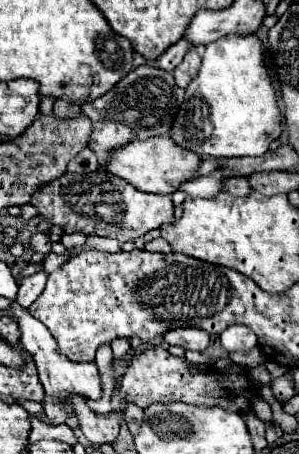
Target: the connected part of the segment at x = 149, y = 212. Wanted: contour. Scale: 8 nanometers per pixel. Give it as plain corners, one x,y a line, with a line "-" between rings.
97,169
93,173
65,173
57,181
51,181
47,185
41,185
37,193
31,197
31,205
49,219
53,225
61,225
65,233
89,233
89,235
101,235
101,237
113,237
117,241
133,241
137,237
143,237
147,231
161,227
163,223
173,223
173,203
169,195
153,195
153,193
143,193
133,189
133,185
125,183
119,187
117,177
111,173
105,173
103,169

